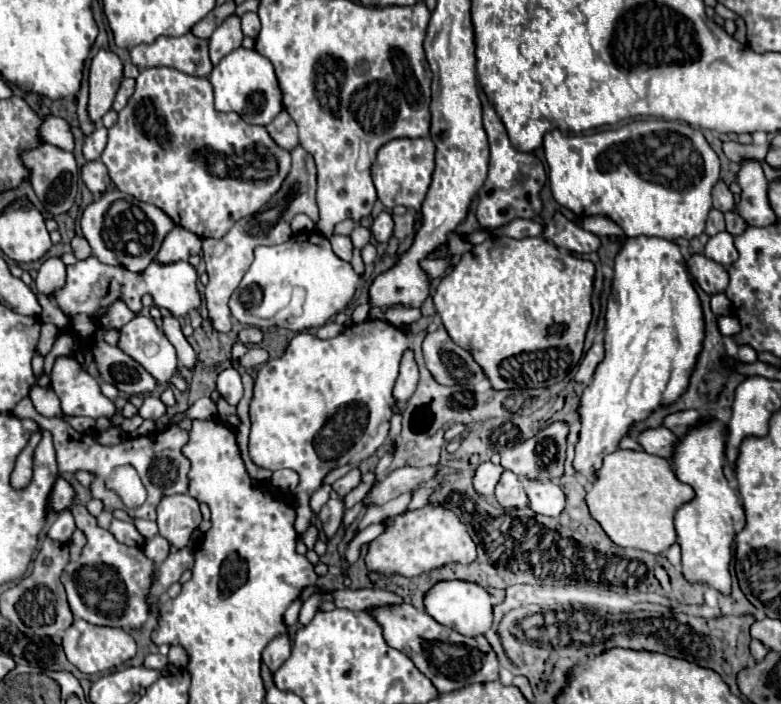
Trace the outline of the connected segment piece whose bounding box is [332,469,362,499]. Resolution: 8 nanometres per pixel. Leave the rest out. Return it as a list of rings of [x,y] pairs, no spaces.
[[[352,469],[348,475],[344,475],[342,479],[338,479],[332,487],[334,487],[334,491],[344,499],[344,497],[360,483],[360,477],[362,477],[362,475],[360,475],[360,469]]]

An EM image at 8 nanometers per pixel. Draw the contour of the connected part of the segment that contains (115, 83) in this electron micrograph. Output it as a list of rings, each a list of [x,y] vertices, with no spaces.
[[[100,49],[90,65],[90,101],[88,113],[92,121],[100,121],[112,107],[114,95],[122,81],[122,61],[110,49]]]

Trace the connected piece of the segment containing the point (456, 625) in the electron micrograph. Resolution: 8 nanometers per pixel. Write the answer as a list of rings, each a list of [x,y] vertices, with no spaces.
[[[442,581],[438,583],[436,587],[432,587],[428,593],[426,593],[426,599],[424,599],[424,605],[426,605],[426,611],[430,617],[434,617],[440,625],[444,627],[450,627],[462,635],[484,635],[490,627],[492,627],[492,599],[490,595],[474,585],[474,583],[468,583],[468,581]]]

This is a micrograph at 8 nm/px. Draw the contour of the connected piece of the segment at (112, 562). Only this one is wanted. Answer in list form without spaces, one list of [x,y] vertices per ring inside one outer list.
[[[74,505],[72,515],[76,519],[76,527],[88,537],[80,559],[68,563],[60,575],[72,615],[92,625],[140,629],[152,615],[146,597],[156,573],[154,561],[148,559],[140,547],[118,543],[106,529],[100,529],[96,525],[96,519],[86,511],[84,505]]]

